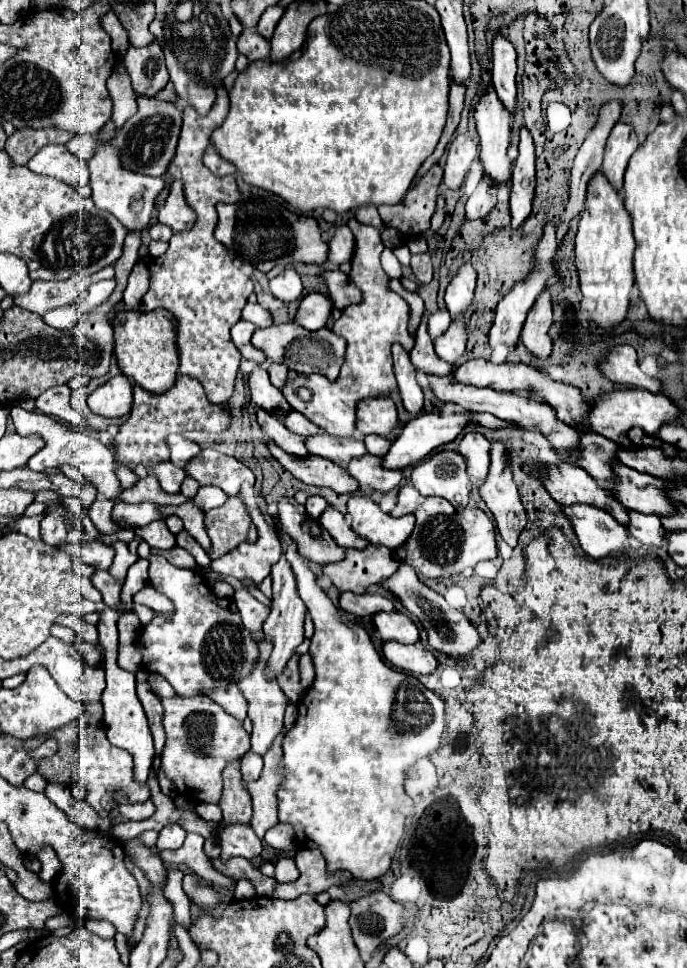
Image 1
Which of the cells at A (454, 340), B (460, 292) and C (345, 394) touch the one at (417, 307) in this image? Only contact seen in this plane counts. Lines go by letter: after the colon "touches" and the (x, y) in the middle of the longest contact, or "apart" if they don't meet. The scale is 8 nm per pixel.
A: apart
B: apart
C: touches (407, 304)

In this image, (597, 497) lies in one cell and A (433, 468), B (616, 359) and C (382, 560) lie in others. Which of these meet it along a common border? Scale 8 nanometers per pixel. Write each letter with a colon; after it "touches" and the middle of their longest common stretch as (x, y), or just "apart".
A: apart
B: apart
C: apart

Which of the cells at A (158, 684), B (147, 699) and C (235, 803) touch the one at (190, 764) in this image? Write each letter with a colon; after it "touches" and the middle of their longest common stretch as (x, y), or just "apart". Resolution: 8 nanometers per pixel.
A: touches (168, 698)
B: touches (163, 726)
C: touches (222, 778)

